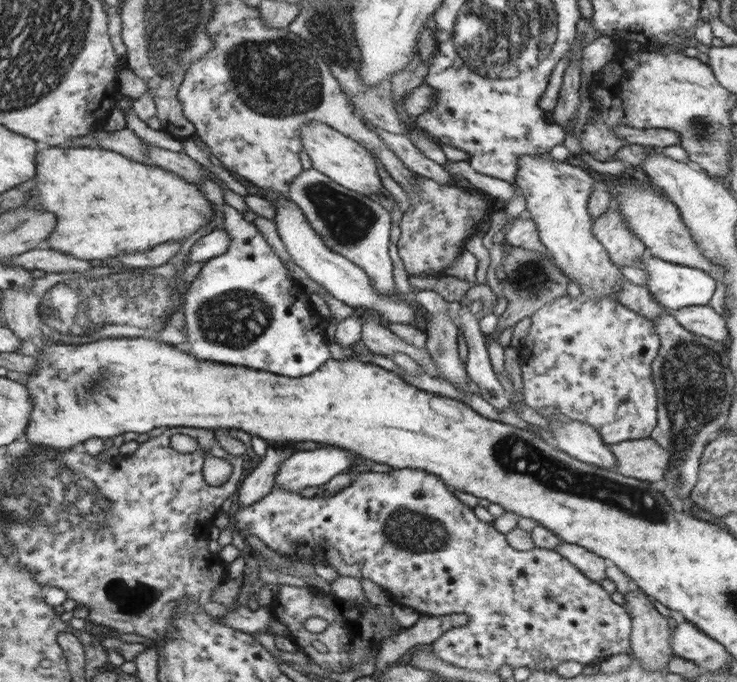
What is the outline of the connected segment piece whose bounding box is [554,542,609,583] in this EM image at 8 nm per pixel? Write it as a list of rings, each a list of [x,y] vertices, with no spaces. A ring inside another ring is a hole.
[[[560,542],[554,552],[566,558],[573,566],[580,569],[592,581],[602,583],[606,579],[606,568],[609,563],[600,556],[574,544]]]

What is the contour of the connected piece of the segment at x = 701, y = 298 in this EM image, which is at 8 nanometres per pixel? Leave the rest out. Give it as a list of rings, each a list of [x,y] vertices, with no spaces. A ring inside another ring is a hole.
[[[651,254],[645,259],[638,260],[637,264],[647,272],[647,289],[664,308],[669,311],[678,310],[689,306],[704,306],[712,299],[712,296],[719,293],[716,289],[717,278],[698,268],[690,268],[689,265],[672,264],[670,261],[653,257]]]

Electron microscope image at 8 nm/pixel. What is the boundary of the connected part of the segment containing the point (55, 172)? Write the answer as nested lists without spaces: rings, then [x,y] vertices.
[[[51,146],[38,153],[37,161],[36,188],[32,188],[32,198],[28,206],[44,208],[58,214],[58,228],[54,238],[50,238],[52,248],[68,252],[82,260],[94,260],[98,263],[126,252],[144,252],[172,240],[185,241],[214,220],[216,211],[220,209],[207,196],[204,198],[198,184],[188,182],[162,166],[138,162],[120,152],[100,146]]]

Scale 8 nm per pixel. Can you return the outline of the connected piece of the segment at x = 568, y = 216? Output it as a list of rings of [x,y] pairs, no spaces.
[[[520,155],[518,159],[515,184],[522,190],[527,201],[526,212],[536,223],[539,239],[553,263],[580,288],[590,287],[599,299],[617,300],[624,276],[614,265],[605,245],[593,235],[594,218],[588,209],[592,188],[597,182],[588,171],[568,162],[551,161],[540,155]]]

